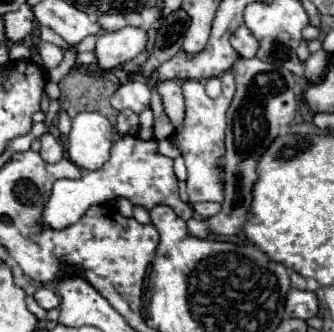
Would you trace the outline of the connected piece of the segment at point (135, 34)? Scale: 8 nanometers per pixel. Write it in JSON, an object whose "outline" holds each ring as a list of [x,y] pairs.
{"outline":[[[123,27],[113,33],[103,33],[95,45],[97,67],[101,71],[111,71],[135,55],[139,55],[147,45],[147,33],[139,27]]]}

